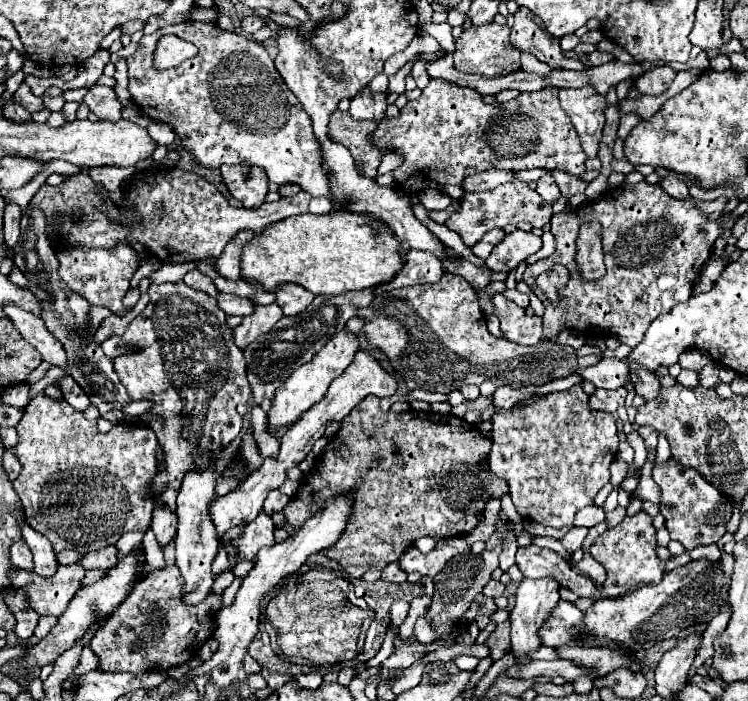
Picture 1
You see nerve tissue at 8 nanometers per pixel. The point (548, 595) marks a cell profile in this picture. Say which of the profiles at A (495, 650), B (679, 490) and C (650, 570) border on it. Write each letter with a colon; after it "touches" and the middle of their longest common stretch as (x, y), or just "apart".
A: touches (509, 635)
B: apart
C: apart

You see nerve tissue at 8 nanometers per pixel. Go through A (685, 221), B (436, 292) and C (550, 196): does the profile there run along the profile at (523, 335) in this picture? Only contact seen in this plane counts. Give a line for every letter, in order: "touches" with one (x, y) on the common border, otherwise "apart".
A: touches (541, 327)
B: touches (520, 343)
C: apart

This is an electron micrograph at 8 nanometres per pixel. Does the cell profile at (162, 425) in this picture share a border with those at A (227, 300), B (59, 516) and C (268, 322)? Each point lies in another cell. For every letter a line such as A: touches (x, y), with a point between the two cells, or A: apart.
A: touches (218, 306)
B: touches (151, 482)
C: touches (234, 341)

